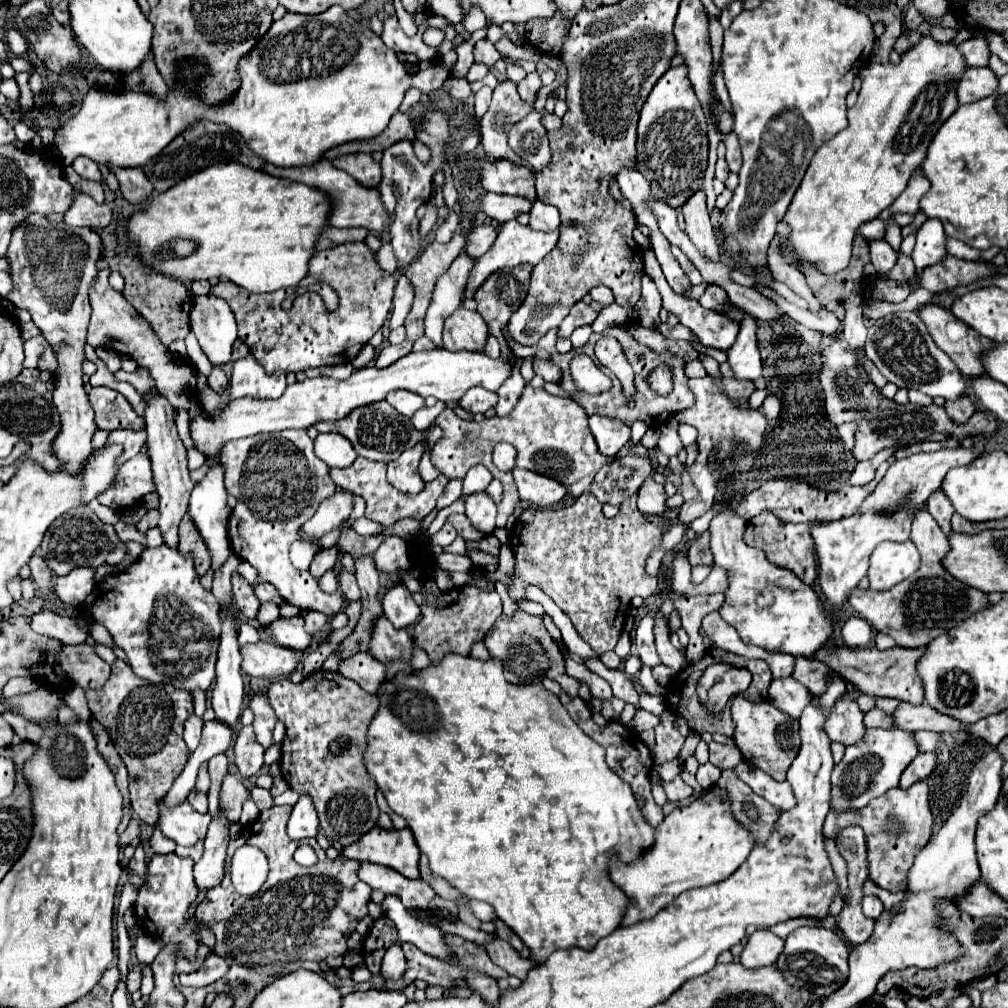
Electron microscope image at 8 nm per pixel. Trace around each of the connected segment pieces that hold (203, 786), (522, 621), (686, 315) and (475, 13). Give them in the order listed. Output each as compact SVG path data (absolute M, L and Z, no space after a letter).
M205 762L201 765L201 772L198 774L195 784L197 791L207 793L210 787L210 777L208 774L208 763Z
M517 609L513 617L497 619L495 627L491 631L487 631L483 643L491 657L503 661L503 669L507 673L509 683L535 683L535 681L541 681L543 677L549 677L549 679L557 681L565 693L569 693L573 697L577 695L579 681L565 673L563 655L561 655L557 643L549 637L547 629L543 627L541 617L535 617L535 615L529 615L529 613L523 613L521 609Z
M643 249L643 269L645 269L645 273L655 281L655 285L657 285L661 297L663 297L663 307L665 307L669 313L675 313L675 315L679 317L679 323L685 325L685 327L689 327L689 329L699 337L699 341L701 341L705 347L713 347L713 349L727 351L727 349L735 343L735 339L737 339L737 335L739 335L739 323L733 321L733 319L729 319L729 317L725 317L723 313L717 313L717 311L711 311L711 309L703 309L695 299L685 299L685 297L677 295L677 293L669 287L669 283L667 283L663 271L661 271L657 259L655 259L655 253L653 253L651 249Z
M471 9L463 25L465 25L465 31L467 33L473 33L477 29L483 29L487 25L487 21L485 21L485 15L481 13L481 9Z

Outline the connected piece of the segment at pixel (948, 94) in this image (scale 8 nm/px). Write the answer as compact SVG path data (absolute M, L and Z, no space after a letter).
M923 37L901 57L899 65L881 65L871 61L861 69L859 77L863 85L857 103L847 111L847 129L839 131L813 155L809 169L793 195L791 207L783 217L783 223L791 227L791 233L785 239L785 249L791 257L811 263L821 273L839 273L849 265L851 243L857 229L887 209L907 187L911 171L925 161L933 135L957 109L955 85L965 67L967 65L955 45L937 43L931 37Z

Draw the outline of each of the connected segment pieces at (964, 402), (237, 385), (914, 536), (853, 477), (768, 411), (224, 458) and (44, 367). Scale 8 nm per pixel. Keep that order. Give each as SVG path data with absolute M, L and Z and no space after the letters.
M963 397L957 401L947 401L945 411L947 411L947 415L951 415L951 419L955 423L967 423L971 419L971 415L975 413L975 407L969 397Z
M249 355L247 359L239 359L233 365L231 381L229 381L229 401L239 397L255 397L255 399L277 399L283 395L287 383L281 371L267 375L261 365Z
M919 509L915 513L913 525L911 525L911 541L921 553L921 567L917 569L917 573L913 573L903 583L897 583L889 591L875 593L875 591L855 589L849 597L851 607L863 619L871 621L879 633L893 637L895 643L905 649L925 647L931 639L951 629L957 621L989 605L989 601L985 599L985 593L981 593L979 589L971 589L967 585L959 585L941 567L941 557L949 551L949 541L927 509Z
M873 461L857 463L857 465L855 465L855 469L851 471L851 475L849 475L847 483L849 483L849 485L865 485L865 483L869 483L869 481L873 479L875 469L877 469L877 467L873 465Z
M767 395L765 401L763 401L763 405L761 405L761 411L763 411L763 415L765 415L767 419L777 419L779 407L781 407L781 401L775 399L773 395Z
M281 431L277 437L255 435L249 439L225 443L223 451L219 453L219 463L225 469L225 487L237 499L237 505L229 517L229 539L235 555L249 561L259 571L257 583L273 583L287 603L303 611L321 611L327 617L337 615L343 605L343 595L339 591L331 595L323 593L309 571L299 571L289 561L289 543L297 539L297 529L317 511L323 499L335 493L335 483L329 477L329 467L315 455L313 439L309 439L307 431Z
M45 351L43 355L41 355L41 359L39 359L39 363L37 363L37 369L39 371L55 371L57 369L57 359L55 359L55 353L53 351Z

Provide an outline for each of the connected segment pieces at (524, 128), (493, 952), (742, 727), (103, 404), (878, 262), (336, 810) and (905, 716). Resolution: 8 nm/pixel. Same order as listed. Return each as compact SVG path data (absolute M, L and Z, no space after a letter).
M531 111L525 119L515 123L509 131L509 147L525 161L531 163L535 171L549 167L551 151L547 141L547 131L541 125L541 115Z
M495 939L493 943L489 943L487 945L487 953L489 953L489 957L491 957L491 961L495 965L503 967L509 975L519 977L521 981L525 981L527 979L527 971L537 965L533 959L521 957L507 941L501 941L501 939Z
M741 695L733 699L731 715L735 721L735 745L739 747L745 761L749 761L753 767L759 767L767 775L771 775L775 781L785 781L785 773L789 765L793 763L797 751L799 751L799 725L789 715L775 709L769 701L765 703L749 703Z
M93 387L89 391L89 401L95 411L97 429L113 431L113 429L131 429L139 431L145 427L145 421L131 409L129 401L107 387Z
M871 241L871 263L875 267L875 271L883 277L885 273L889 273L897 261L897 253L893 251L893 247L885 241Z
M315 671L301 683L293 683L289 679L273 681L269 687L269 701L277 713L277 719L283 721L287 727L285 739L281 743L281 773L285 781L299 795L311 797L319 815L321 833L325 837L329 837L331 841L339 841L341 845L355 843L363 833L375 827L379 819L379 809L375 803L377 785L363 765L365 735L367 725L379 705L377 695L363 691L355 681L349 681L339 673Z
M901 703L899 711L895 713L895 721L899 729L907 729L907 731L927 729L937 733L957 731L963 725L963 723L955 723L955 719L947 719L947 715L939 715L939 711L935 711L927 703L921 703L917 707L909 703Z

